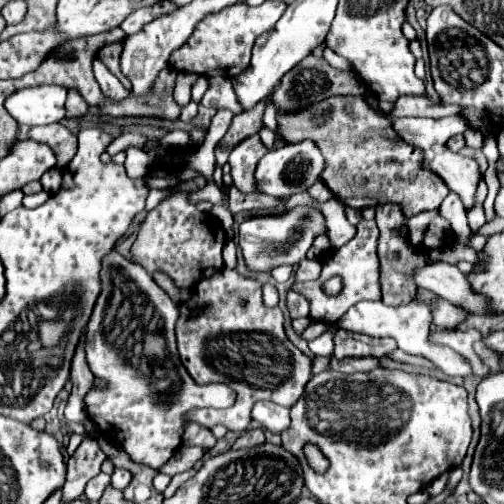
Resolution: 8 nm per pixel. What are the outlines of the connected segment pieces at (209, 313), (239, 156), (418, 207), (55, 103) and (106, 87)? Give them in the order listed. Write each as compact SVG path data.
M222 269L218 275L204 279L192 291L188 301L180 303L180 317L176 321L176 337L178 337L178 351L184 367L192 375L192 379L200 385L206 383L226 383L236 393L236 401L228 409L198 409L190 415L192 421L214 427L224 425L230 431L242 433L250 423L250 407L260 399L276 401L282 407L292 407L302 391L304 385L312 377L310 357L304 355L298 347L284 333L284 313L282 309L270 309L262 303L262 283L256 279L242 277L238 271Z
M258 135L244 139L234 147L230 153L230 167L232 167L232 185L240 189L242 193L250 193L254 189L254 167L258 159L262 159L268 153L264 143Z
M427 93L400 95L392 113L374 111L362 95L334 97L318 103L318 107L306 107L298 115L276 115L278 131L286 141L298 143L310 137L322 151L326 167L320 179L330 187L334 197L346 207L364 209L378 203L396 203L406 217L422 211L438 209L444 197L450 193L446 183L430 169L424 167L424 153L418 147L402 141L392 128L390 117L446 117L462 113L460 105L434 103Z
M40 85L16 91L6 99L6 109L20 125L50 125L64 119L66 109L66 87Z
M98 57L94 59L92 67L94 67L94 77L96 77L96 81L98 81L98 85L106 97L110 97L110 99L124 99L126 97L124 85L118 81L118 77L114 77L106 69L106 65Z

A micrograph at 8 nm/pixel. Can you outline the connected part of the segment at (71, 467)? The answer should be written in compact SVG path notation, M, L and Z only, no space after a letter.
M86 439L78 451L68 459L68 475L62 487L64 499L76 499L82 495L86 483L100 473L102 463L106 461L104 451L96 443L96 439Z

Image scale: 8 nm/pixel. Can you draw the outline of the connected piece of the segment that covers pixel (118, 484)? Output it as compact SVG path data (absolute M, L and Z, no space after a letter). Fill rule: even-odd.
M114 469L114 473L112 473L112 487L114 489L120 489L120 491L124 491L126 487L128 487L128 471L126 469Z

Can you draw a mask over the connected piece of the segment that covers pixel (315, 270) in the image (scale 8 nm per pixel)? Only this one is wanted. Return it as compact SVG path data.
M304 259L302 263L298 263L298 269L294 271L294 281L314 281L320 275L320 261L310 261Z

